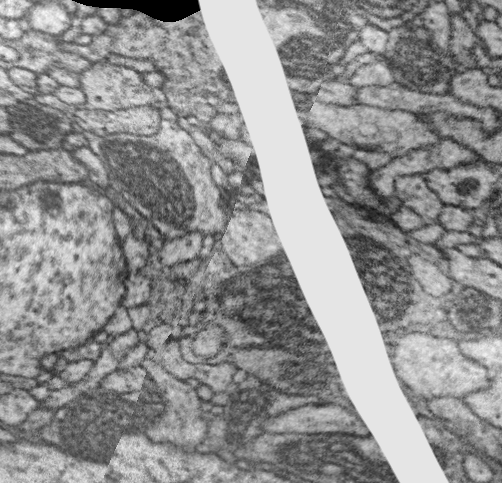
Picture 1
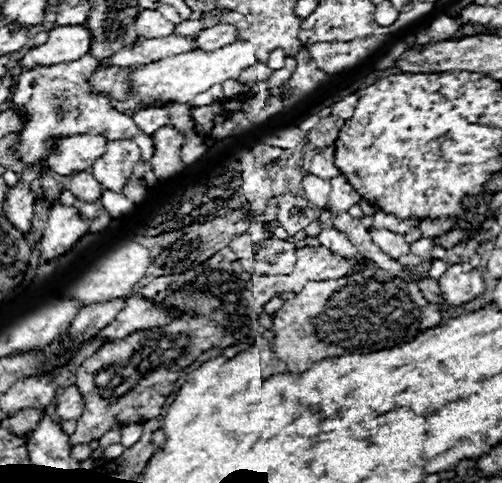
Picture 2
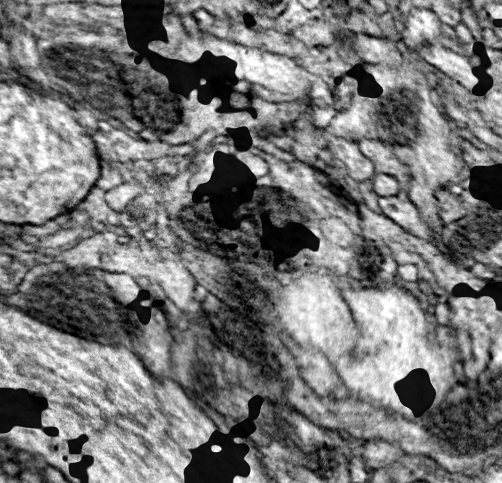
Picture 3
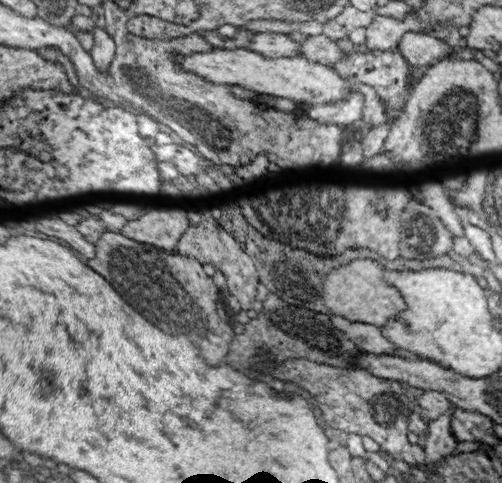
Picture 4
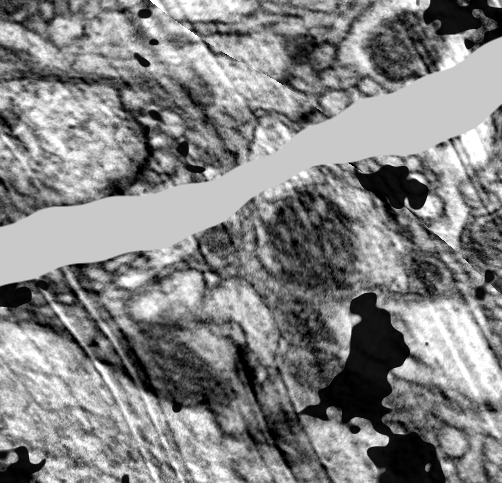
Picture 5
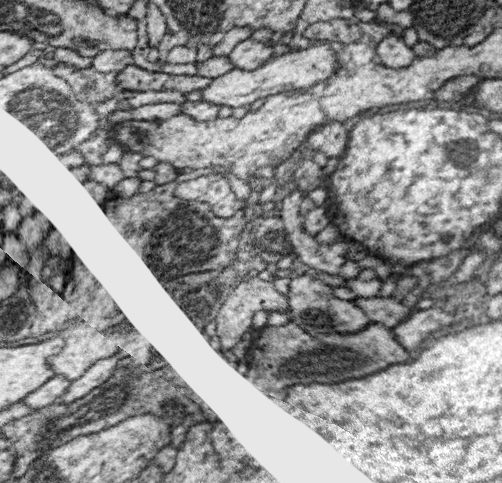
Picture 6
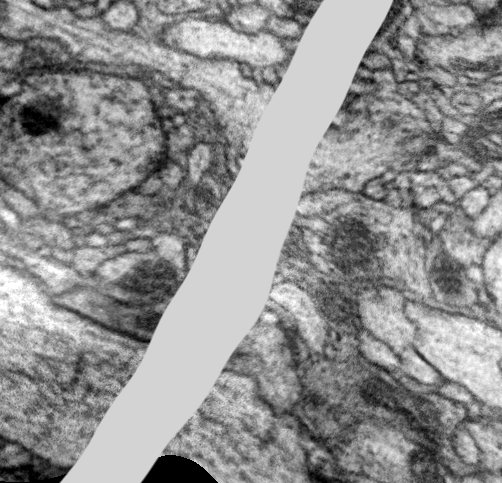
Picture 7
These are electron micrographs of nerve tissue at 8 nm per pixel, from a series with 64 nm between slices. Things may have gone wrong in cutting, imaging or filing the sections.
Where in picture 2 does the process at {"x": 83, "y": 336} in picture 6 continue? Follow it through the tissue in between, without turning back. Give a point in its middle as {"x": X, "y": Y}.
{"x": 108, "y": 271}

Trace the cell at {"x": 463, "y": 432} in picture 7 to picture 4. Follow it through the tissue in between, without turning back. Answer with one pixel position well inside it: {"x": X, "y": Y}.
{"x": 432, "y": 406}

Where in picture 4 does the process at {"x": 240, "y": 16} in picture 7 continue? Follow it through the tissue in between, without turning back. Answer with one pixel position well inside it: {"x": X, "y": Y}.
{"x": 270, "y": 45}

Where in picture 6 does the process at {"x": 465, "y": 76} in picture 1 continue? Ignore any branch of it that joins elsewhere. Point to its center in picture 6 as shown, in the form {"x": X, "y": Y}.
{"x": 105, "y": 62}

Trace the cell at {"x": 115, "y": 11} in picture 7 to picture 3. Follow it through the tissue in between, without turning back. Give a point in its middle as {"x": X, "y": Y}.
{"x": 24, "y": 53}

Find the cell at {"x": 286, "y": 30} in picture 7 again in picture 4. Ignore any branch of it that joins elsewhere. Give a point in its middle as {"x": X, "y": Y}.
{"x": 323, "y": 50}

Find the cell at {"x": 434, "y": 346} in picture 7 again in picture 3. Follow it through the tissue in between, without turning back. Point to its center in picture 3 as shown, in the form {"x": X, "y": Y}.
{"x": 393, "y": 348}

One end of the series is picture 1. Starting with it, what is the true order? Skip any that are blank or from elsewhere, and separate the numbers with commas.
1, 2, 3, 4, 5, 6, 7

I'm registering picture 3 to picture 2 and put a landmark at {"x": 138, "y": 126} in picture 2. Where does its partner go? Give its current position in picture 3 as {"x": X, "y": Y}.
{"x": 328, "y": 122}

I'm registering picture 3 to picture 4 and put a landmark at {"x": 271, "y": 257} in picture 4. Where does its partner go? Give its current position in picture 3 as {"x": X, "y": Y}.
{"x": 210, "y": 262}

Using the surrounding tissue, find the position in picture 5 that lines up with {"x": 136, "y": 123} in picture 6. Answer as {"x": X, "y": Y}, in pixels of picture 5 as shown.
{"x": 307, "y": 39}

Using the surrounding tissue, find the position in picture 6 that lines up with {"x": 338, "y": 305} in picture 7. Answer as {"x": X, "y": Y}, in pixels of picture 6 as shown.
{"x": 204, "y": 296}

